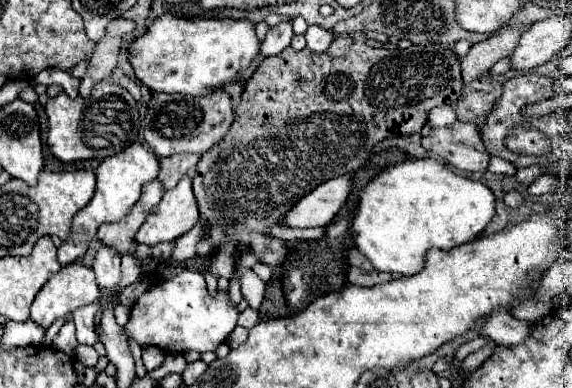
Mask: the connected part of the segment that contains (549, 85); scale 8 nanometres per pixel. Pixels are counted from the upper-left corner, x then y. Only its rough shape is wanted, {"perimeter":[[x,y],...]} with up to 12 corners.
{"perimeter":[[524,73],[504,93],[482,127],[490,155],[516,167],[542,163],[544,155],[518,155],[506,147],[520,109],[554,97],[554,79]]}

